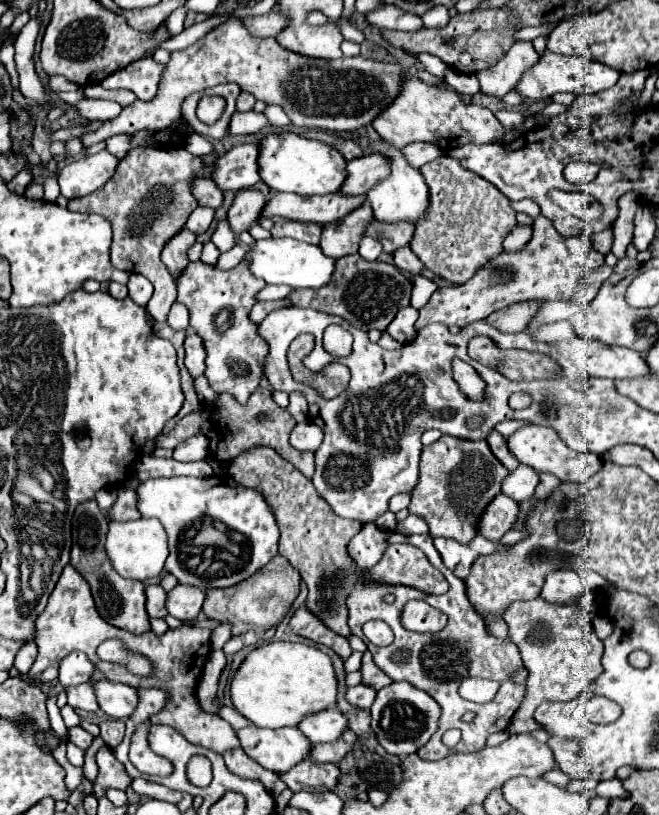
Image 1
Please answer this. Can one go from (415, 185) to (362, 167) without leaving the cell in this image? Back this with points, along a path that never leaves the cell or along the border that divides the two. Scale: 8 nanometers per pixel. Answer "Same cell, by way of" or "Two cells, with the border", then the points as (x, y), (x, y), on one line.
Two cells, with the border (366, 195), (379, 180), (382, 180), (382, 177), (387, 177), (390, 174), (390, 162), (386, 161), (384, 156), (368, 153)

